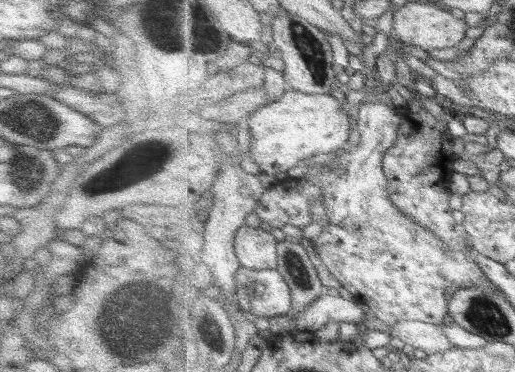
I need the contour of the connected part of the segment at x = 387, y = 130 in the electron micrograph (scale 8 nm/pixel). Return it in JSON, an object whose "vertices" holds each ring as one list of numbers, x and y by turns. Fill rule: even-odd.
{"vertices":[[366,101,361,105,356,122,361,142,353,151,345,151,329,163,337,163,334,171,327,167,308,167,308,174,302,178,323,190,323,203,330,223,324,227,321,235,314,239,316,249,322,257,323,265,331,275,342,283,343,287,354,295,359,303,370,308,370,318,381,319,388,326,403,321,419,321,443,325,446,315,450,314,448,291,450,289,470,289,484,287,490,289,493,281,486,276,483,268,464,251,448,246,434,231,428,230,411,216,396,206,391,199,389,179,384,170,384,159,388,151,399,142,399,132,403,124,397,115,395,106,380,101]]}

